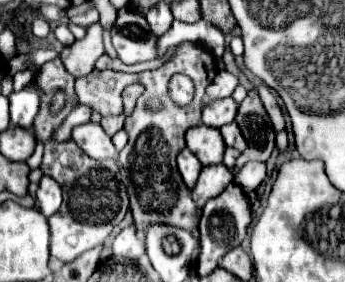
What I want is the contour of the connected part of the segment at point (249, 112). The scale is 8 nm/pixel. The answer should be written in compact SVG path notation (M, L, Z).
M257 91L247 93L239 105L235 121L249 145L239 157L239 165L247 161L267 161L275 147L275 131Z

